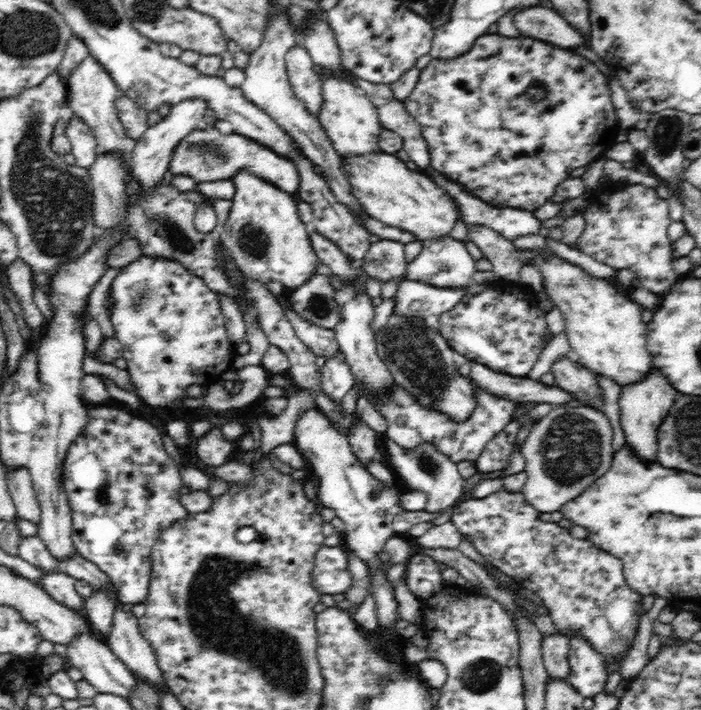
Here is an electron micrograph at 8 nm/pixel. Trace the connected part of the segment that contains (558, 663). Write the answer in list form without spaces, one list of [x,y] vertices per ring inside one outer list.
[[[557,632],[545,636],[541,640],[543,652],[543,663],[548,671],[549,677],[567,682],[569,675],[569,664],[567,654],[569,650],[568,636]]]

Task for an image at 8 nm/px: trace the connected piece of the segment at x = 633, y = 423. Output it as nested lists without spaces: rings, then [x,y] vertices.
[[[652,367],[651,371],[640,382],[627,384],[627,387],[622,387],[620,394],[620,424],[624,432],[626,445],[630,446],[630,449],[636,451],[636,454],[648,461],[656,461],[656,432],[662,424],[663,418],[668,416],[668,413],[673,406],[673,403],[677,400],[679,394],[672,385],[668,382],[668,379],[664,378],[664,375],[660,374],[660,369]]]

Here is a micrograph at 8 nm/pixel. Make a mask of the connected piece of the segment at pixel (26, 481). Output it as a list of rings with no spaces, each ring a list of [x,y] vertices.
[[[26,466],[10,467],[5,472],[7,487],[17,510],[17,518],[40,522],[40,505]]]

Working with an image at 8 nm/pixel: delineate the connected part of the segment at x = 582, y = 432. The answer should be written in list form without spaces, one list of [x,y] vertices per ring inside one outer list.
[[[586,405],[577,408],[553,408],[538,419],[521,446],[527,481],[522,493],[538,512],[556,512],[580,496],[596,479],[608,472],[615,455],[612,427],[608,417]]]

